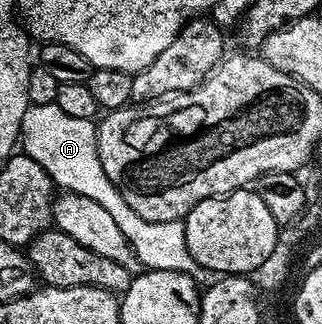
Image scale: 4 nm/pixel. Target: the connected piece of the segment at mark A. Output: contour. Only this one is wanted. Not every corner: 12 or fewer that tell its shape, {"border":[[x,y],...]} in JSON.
{"border":[[28,104],[22,152],[113,215],[144,270],[200,272],[183,221],[141,219],[105,175],[97,125]]}

